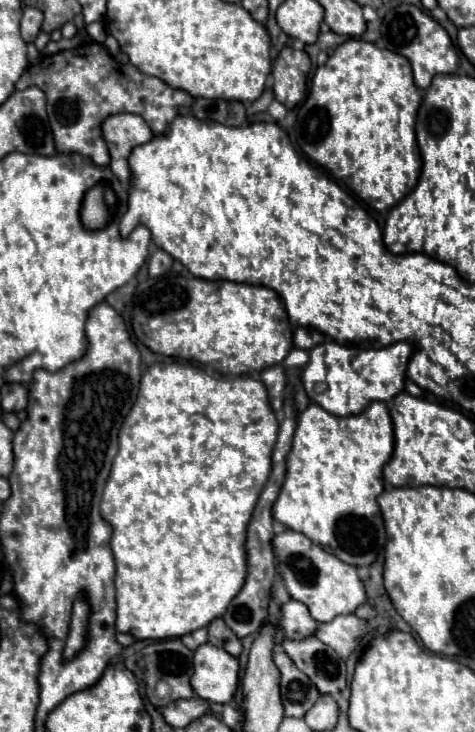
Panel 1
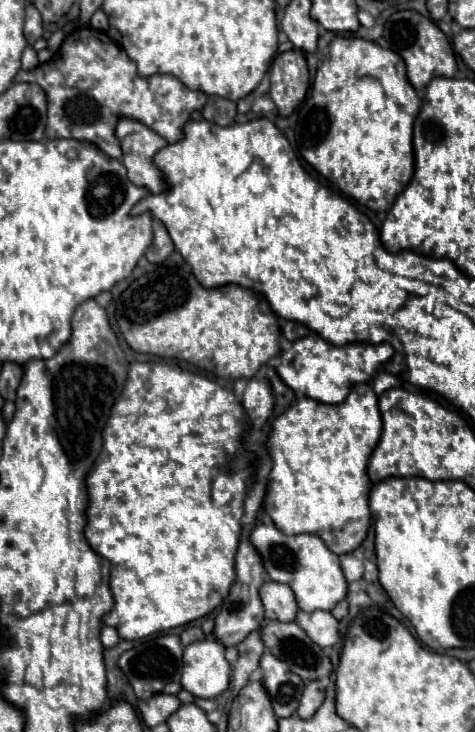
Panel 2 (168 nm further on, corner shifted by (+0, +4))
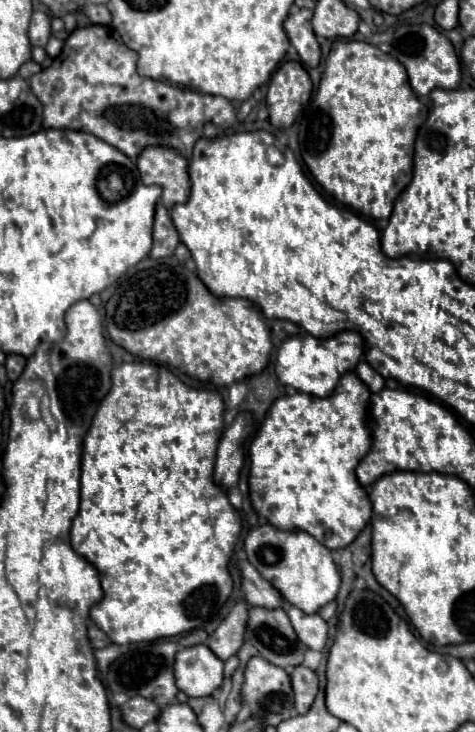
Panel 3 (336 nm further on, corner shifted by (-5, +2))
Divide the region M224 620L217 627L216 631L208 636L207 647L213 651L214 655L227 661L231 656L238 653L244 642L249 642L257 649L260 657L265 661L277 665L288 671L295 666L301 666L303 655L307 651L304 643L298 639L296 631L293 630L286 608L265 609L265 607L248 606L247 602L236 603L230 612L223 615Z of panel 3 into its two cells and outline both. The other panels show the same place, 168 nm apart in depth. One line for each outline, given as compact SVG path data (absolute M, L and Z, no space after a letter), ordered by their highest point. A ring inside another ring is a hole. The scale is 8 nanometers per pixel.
M238 602L228 614L223 615L224 620L216 628L217 630L208 636L207 647L221 661L230 659L244 645L247 617L247 602Z
M248 606L248 617L246 620L246 629L244 634L244 642L249 642L257 649L260 657L265 661L277 665L288 671L295 666L301 666L303 663L303 655L307 651L304 643L298 639L296 631L293 630L289 616L287 616L286 608L265 609L265 607Z

